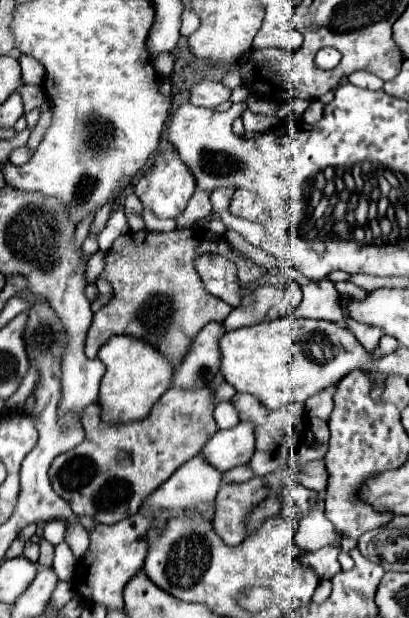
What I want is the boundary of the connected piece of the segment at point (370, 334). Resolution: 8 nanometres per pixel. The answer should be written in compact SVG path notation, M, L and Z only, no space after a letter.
M347 318L347 328L355 334L355 338L359 340L359 344L361 344L365 350L375 350L377 344L379 344L379 338L383 336L383 332L381 332L379 328L373 328L373 326L355 322L355 320L351 320L351 318Z

